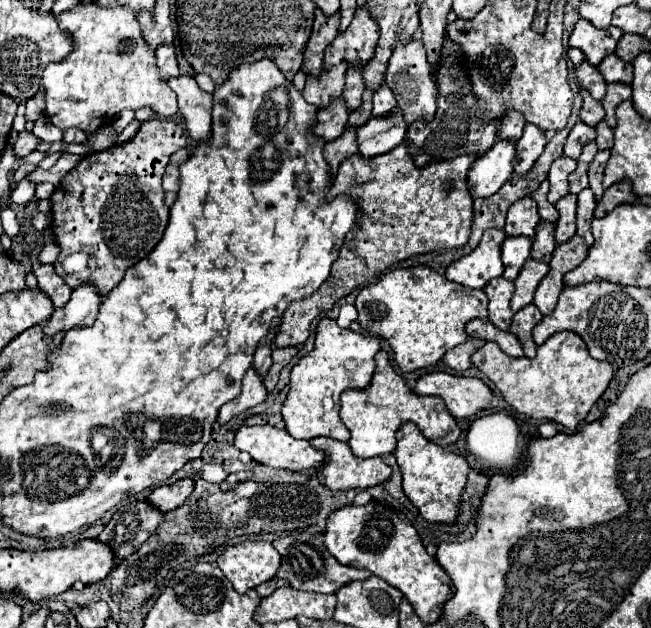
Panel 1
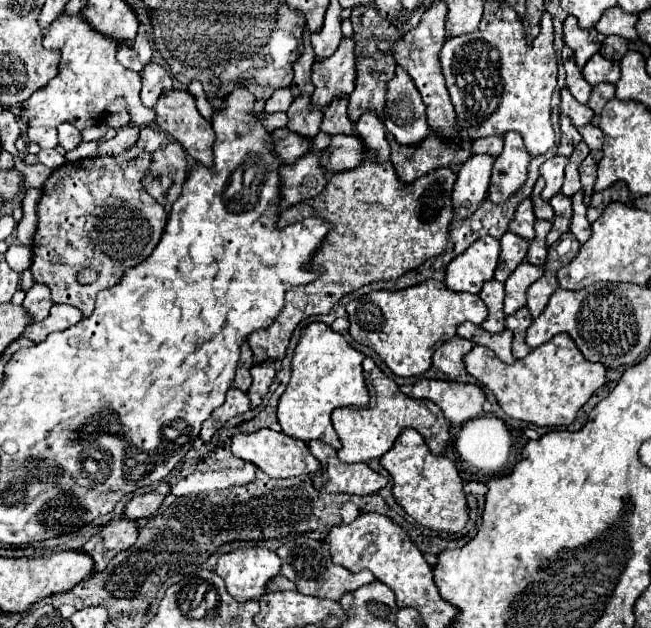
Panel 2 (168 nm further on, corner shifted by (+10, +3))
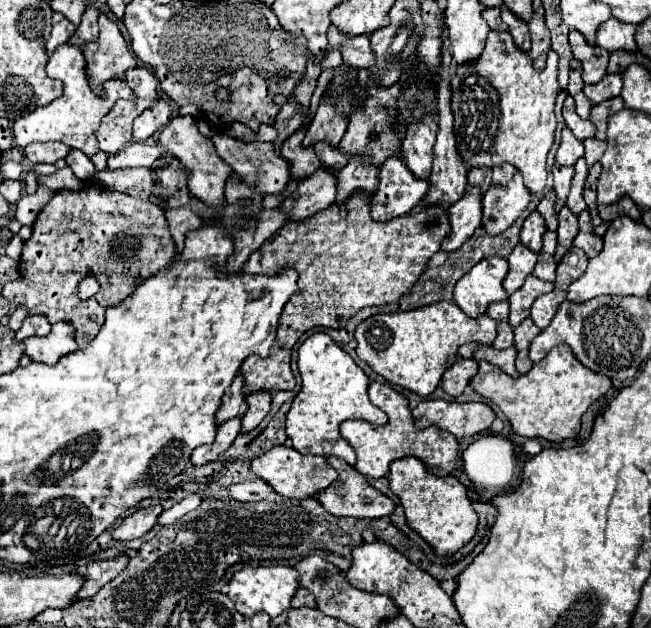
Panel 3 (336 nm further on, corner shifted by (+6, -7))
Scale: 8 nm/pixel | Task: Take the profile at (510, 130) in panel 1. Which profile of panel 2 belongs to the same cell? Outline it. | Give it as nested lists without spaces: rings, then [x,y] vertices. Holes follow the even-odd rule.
[[[484,137],[480,141],[472,143],[472,155],[490,155],[490,157],[498,157],[502,153],[502,137]]]

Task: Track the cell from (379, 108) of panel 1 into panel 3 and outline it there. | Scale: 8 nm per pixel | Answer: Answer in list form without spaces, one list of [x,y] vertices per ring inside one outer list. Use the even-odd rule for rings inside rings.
[[[350,159],[348,165],[338,175],[336,201],[342,203],[346,199],[346,195],[354,193],[356,189],[374,193],[378,187],[378,175],[380,175],[380,167],[370,167],[370,163],[366,163],[366,159]]]

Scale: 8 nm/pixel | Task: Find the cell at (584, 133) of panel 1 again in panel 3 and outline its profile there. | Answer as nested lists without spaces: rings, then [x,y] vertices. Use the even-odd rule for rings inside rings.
[[[568,127],[562,129],[562,141],[556,151],[556,163],[558,165],[574,165],[578,157],[584,155],[584,145],[578,141]]]

